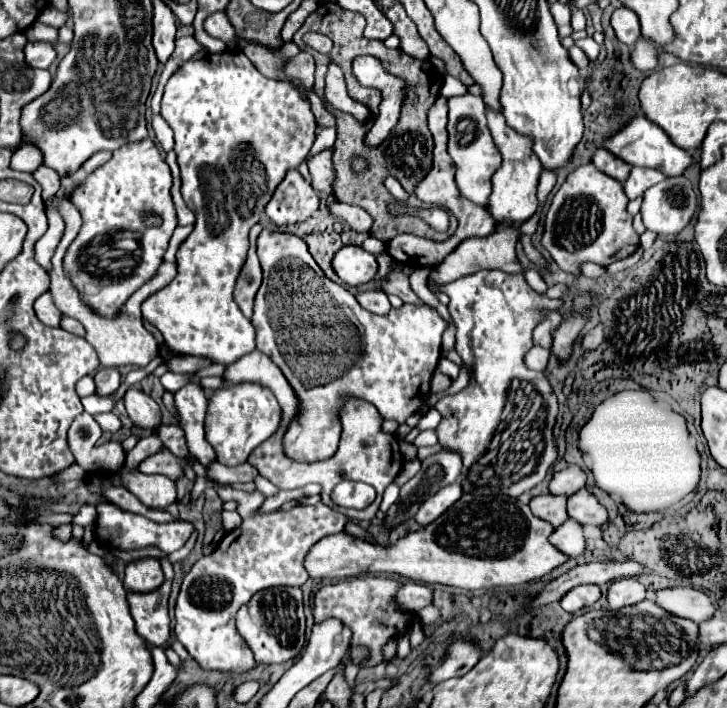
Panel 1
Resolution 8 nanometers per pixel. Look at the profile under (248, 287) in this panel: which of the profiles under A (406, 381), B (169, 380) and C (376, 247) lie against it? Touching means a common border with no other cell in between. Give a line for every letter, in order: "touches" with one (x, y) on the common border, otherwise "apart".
A: touches (261, 270)
B: apart
C: apart

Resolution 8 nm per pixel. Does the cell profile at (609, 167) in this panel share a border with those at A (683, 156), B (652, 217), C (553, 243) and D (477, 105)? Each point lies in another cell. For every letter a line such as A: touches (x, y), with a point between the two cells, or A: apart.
A: touches (617, 156)
B: apart
C: touches (605, 173)
D: apart

